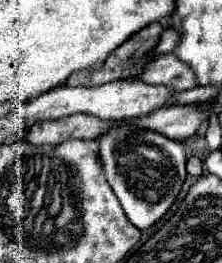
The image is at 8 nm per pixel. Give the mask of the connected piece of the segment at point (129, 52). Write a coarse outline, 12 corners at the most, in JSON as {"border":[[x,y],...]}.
{"border":[[162,24],[118,46],[100,70],[76,72],[68,86],[130,80],[154,62]]}

